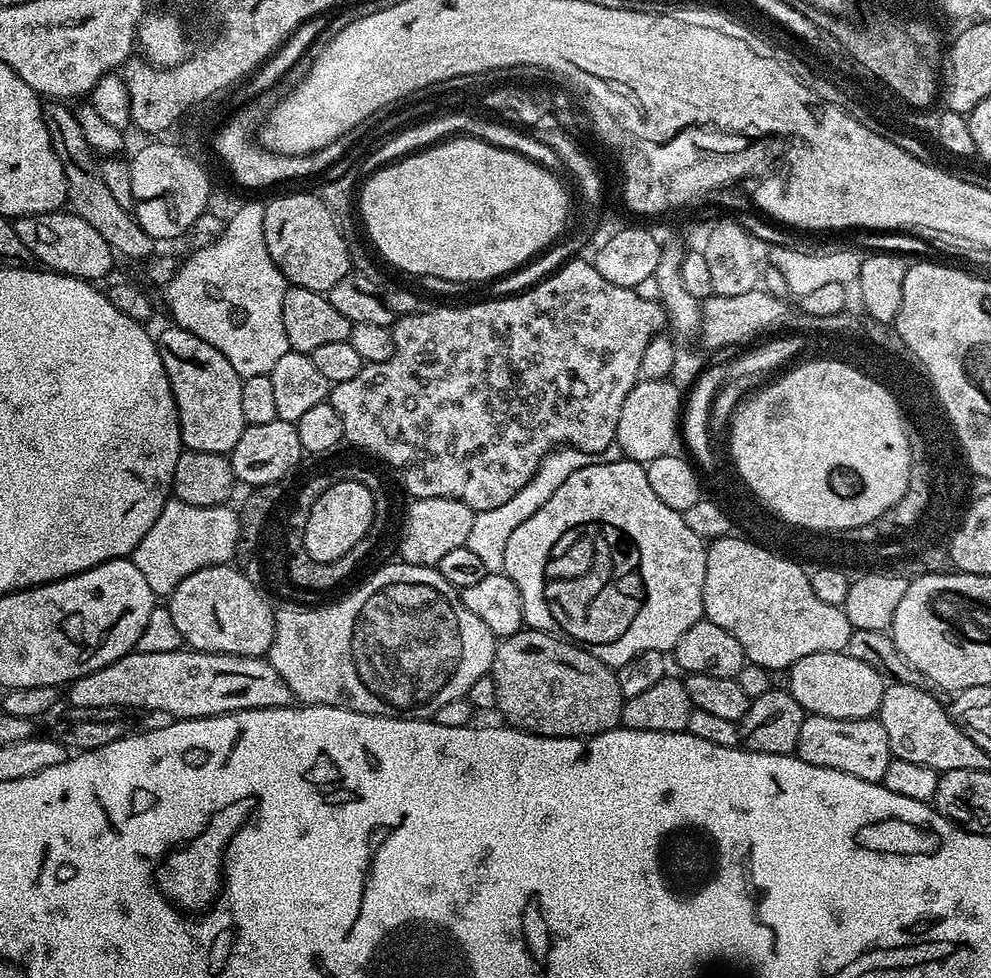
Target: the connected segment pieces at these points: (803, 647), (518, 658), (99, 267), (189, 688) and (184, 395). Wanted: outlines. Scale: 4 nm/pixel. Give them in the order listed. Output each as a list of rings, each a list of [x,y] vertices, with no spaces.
[[[732,534],[707,545],[706,582],[704,583],[704,615],[714,626],[722,626],[726,634],[738,638],[747,663],[766,669],[789,669],[806,654],[843,652],[850,642],[853,627],[841,606],[829,606],[814,594],[814,586],[802,572],[802,566],[784,556],[771,553],[761,545],[747,540],[739,544]]]
[[[521,630],[497,643],[491,676],[498,686],[496,707],[511,727],[536,736],[561,736],[567,740],[611,732],[620,724],[620,711],[625,698],[618,690],[616,673],[579,644],[573,644],[550,632]]]
[[[71,210],[59,212],[39,212],[29,216],[17,216],[14,223],[18,238],[30,250],[33,261],[40,260],[45,269],[60,272],[63,276],[74,276],[77,280],[100,282],[103,276],[112,272],[114,253],[106,238],[86,222],[86,218],[77,216]]]
[[[133,650],[122,658],[110,662],[102,670],[94,670],[67,685],[67,703],[74,707],[112,706],[121,710],[146,708],[150,712],[169,712],[177,720],[197,720],[203,716],[221,716],[227,712],[258,710],[259,708],[286,708],[293,703],[290,686],[274,670],[267,659],[258,656],[227,656],[221,652],[141,652]]]
[[[171,326],[158,332],[156,349],[160,352],[162,366],[166,370],[166,378],[170,382],[170,390],[174,394],[174,402],[180,419],[180,443],[190,452],[231,453],[233,446],[242,438],[246,427],[242,418],[242,386],[243,379],[226,362],[226,358],[210,342],[202,342],[198,334],[190,334],[190,330],[179,326]]]

